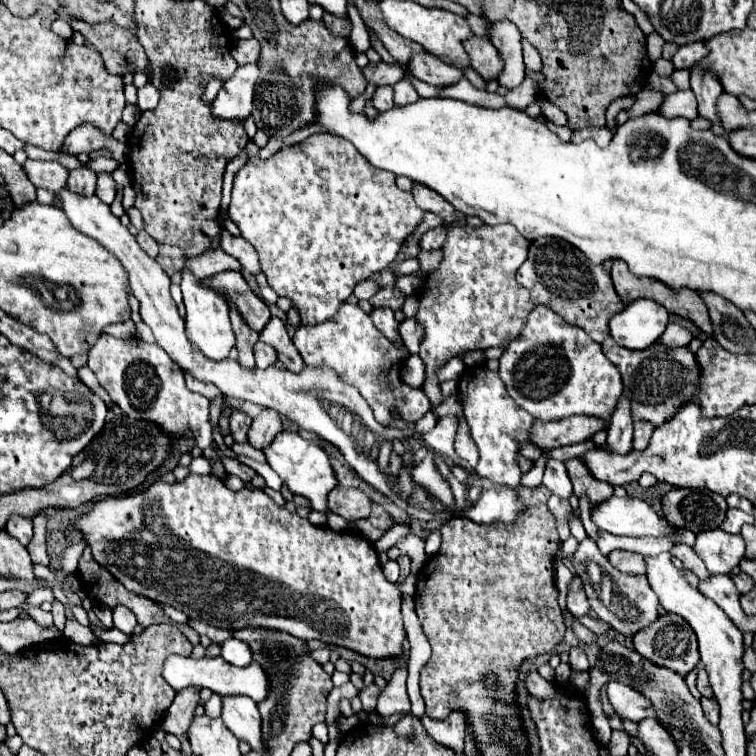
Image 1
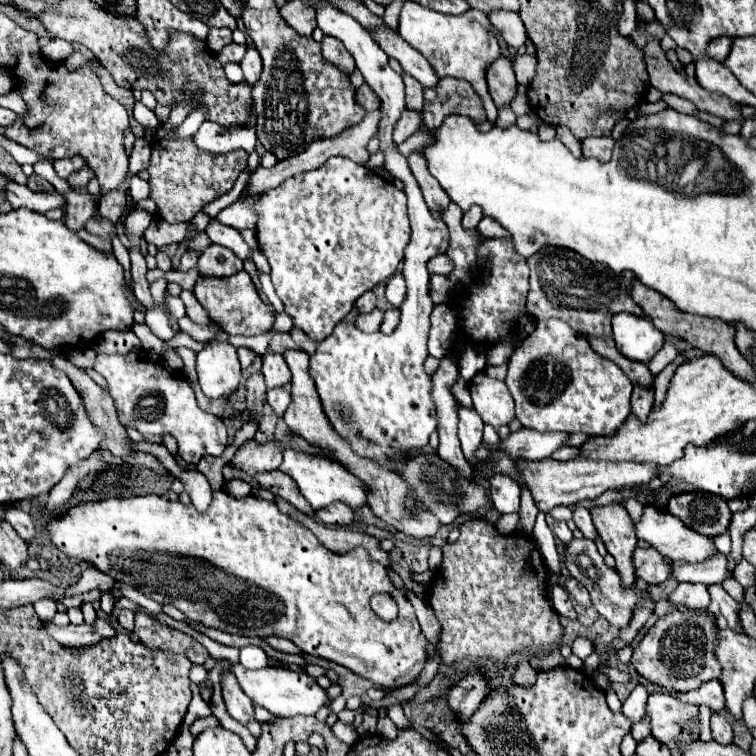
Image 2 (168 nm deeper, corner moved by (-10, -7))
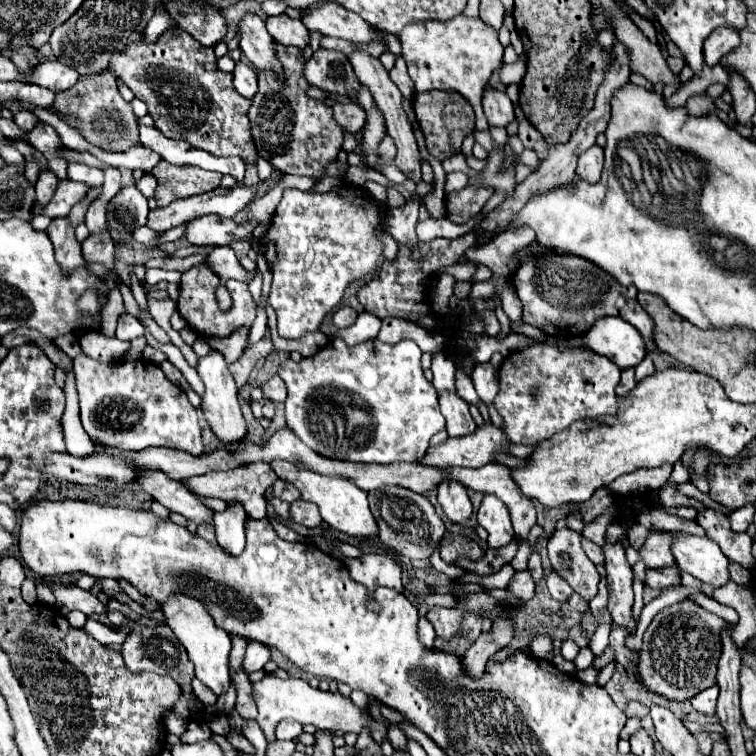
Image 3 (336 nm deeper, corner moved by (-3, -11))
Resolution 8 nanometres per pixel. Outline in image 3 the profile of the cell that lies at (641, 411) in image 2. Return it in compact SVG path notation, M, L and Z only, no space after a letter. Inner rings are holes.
M625 369L621 373L621 381L617 385L617 395L627 395L631 389L635 389L637 381L635 381L635 371L633 369Z

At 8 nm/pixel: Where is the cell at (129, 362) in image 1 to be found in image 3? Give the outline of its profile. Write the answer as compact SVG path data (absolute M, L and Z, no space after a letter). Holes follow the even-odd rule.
M87 355L73 361L81 425L93 443L109 443L121 451L141 451L145 447L171 447L191 455L203 455L197 411L183 389L173 385L163 371L145 359L101 363Z

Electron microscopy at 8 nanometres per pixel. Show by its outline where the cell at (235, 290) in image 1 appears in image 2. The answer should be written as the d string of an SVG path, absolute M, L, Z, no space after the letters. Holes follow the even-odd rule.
M240 271L232 277L198 277L194 287L194 295L200 305L210 313L210 317L226 329L230 335L264 335L272 329L274 313L272 309L258 297L258 291L246 271Z

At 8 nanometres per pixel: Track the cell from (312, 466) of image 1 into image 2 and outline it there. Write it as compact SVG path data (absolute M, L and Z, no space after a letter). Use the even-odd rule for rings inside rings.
M286 449L280 471L290 475L296 481L302 497L312 505L314 511L318 511L320 507L326 507L334 501L342 501L342 503L350 505L352 509L366 505L364 483L360 483L360 479L356 479L356 475L352 475L342 463L338 463L336 459L330 459L326 455L304 455L304 451Z

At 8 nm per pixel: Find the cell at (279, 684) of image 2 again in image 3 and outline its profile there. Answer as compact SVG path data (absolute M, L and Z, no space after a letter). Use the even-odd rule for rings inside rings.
M263 677L263 681L253 683L253 697L255 703L259 707L259 727L265 733L267 743L275 741L275 727L281 719L293 719L299 721L301 725L311 723L317 729L323 731L341 731L341 733L361 733L361 729L367 729L373 737L375 743L381 745L383 739L387 739L387 725L381 721L375 721L373 717L365 715L363 709L359 709L357 705L353 705L353 701L349 697L343 697L339 691L331 693L331 691L321 691L321 689L313 689L305 679L277 679L277 677ZM323 695L339 695L343 701L321 701Z

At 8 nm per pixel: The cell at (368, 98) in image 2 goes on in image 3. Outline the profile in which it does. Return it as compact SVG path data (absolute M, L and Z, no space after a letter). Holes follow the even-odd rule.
M335 103L333 105L333 119L343 131L357 133L365 125L365 111L357 103Z

